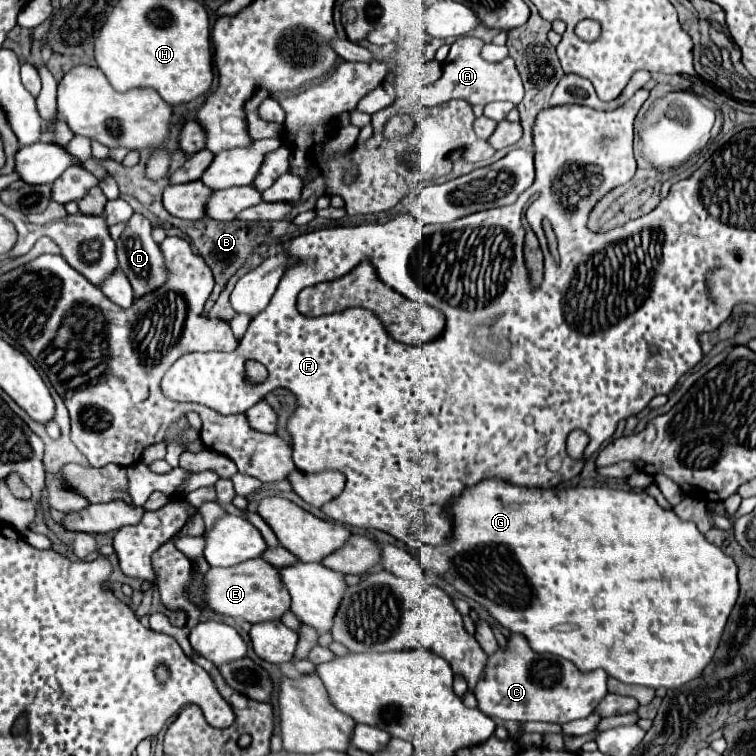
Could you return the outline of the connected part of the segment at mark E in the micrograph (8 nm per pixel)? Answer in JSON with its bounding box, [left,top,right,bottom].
[201,558,289,624]

